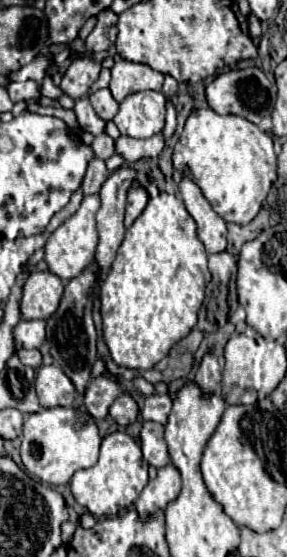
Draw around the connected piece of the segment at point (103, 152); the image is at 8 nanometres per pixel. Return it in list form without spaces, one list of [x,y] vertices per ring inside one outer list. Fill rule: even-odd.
[[[106,133],[96,135],[94,143],[92,143],[92,151],[94,151],[94,155],[98,159],[104,159],[104,161],[110,159],[114,155],[114,139],[110,135],[106,135]]]

